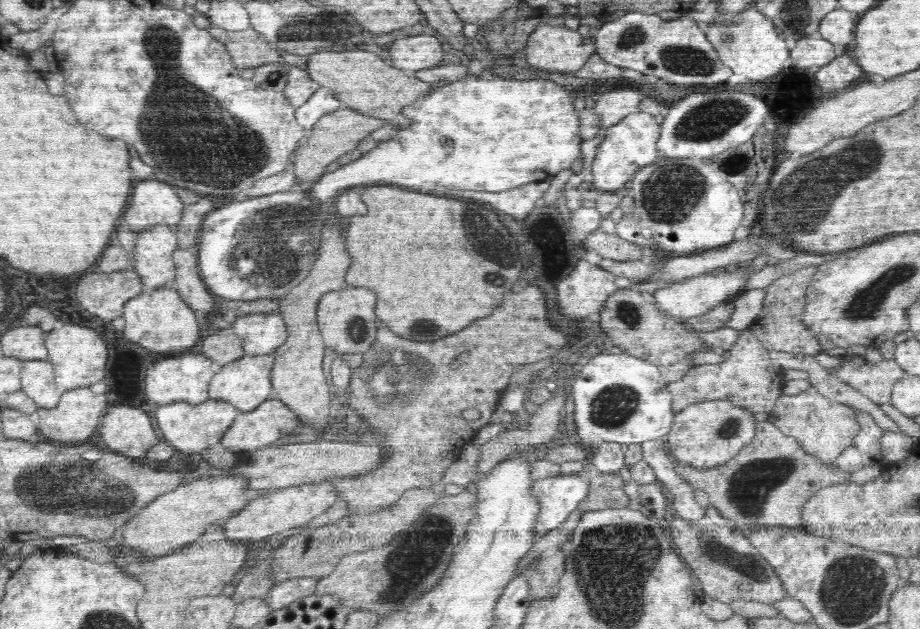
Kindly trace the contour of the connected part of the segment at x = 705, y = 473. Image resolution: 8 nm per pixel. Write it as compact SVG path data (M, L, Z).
M766 417L757 421L752 442L741 448L728 462L711 469L678 464L674 471L695 489L707 492L710 504L723 518L732 521L746 538L755 529L802 528L800 508L810 500L810 496L824 486L846 482L853 477L837 467L822 464L817 458L808 456L794 437L785 435Z

